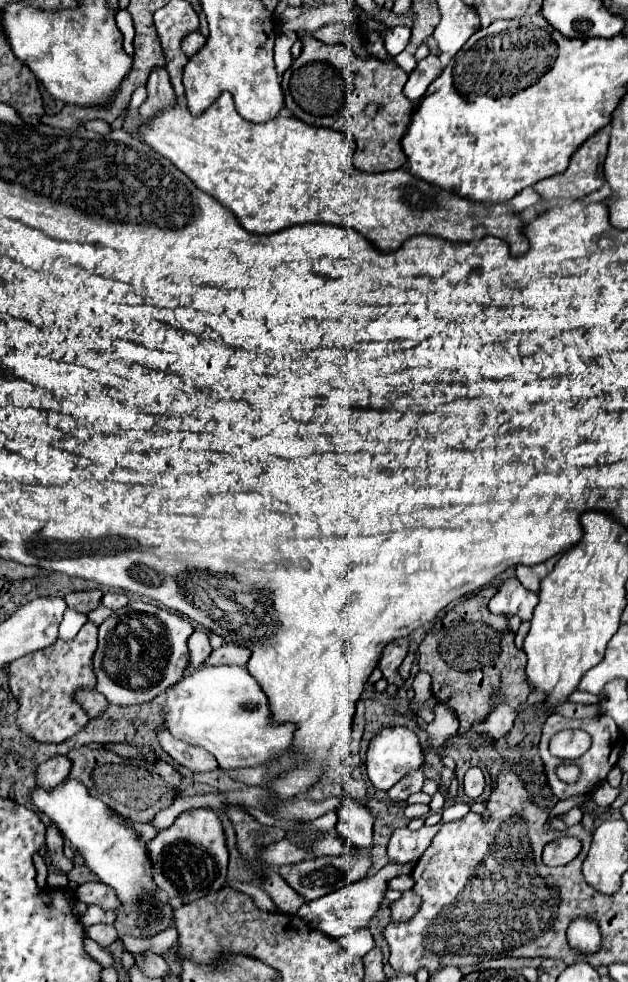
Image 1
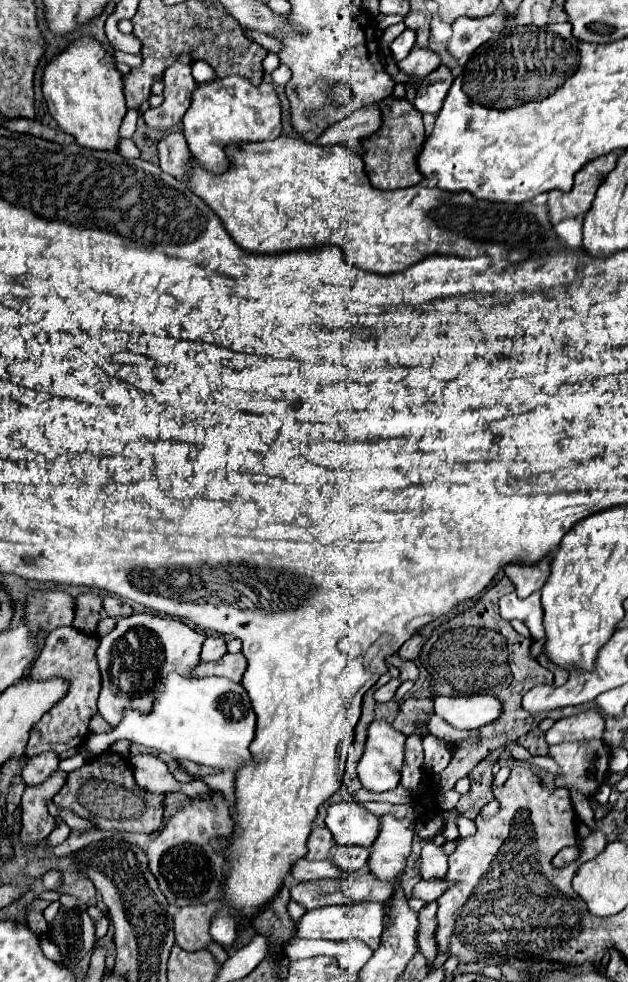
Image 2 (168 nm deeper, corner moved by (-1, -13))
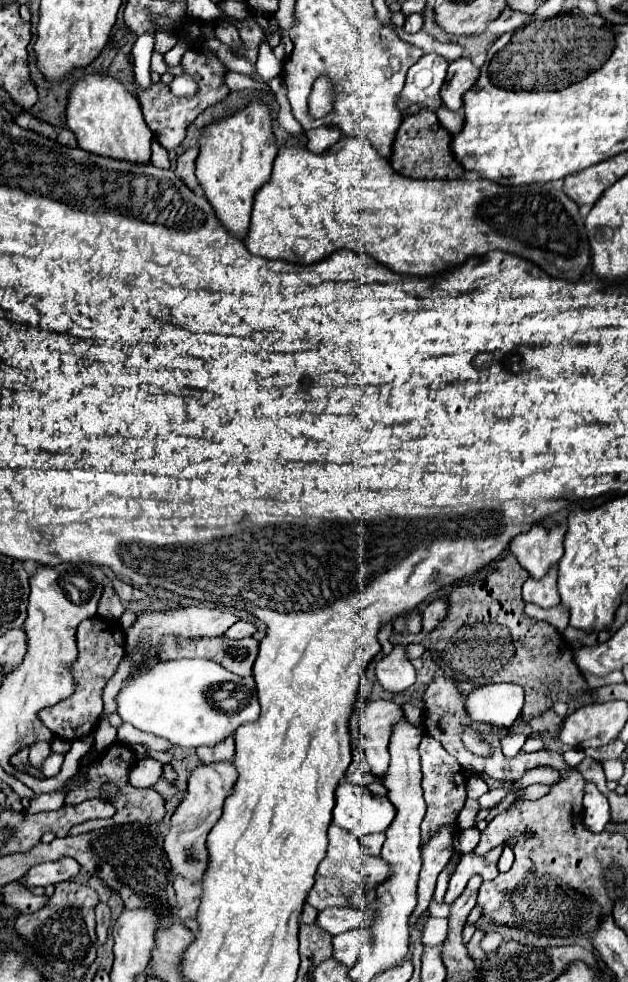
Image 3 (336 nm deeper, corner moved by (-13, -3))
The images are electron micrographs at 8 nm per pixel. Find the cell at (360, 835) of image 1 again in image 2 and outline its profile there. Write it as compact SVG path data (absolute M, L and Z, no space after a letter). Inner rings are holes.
M339 801L327 809L327 829L338 845L371 847L379 835L379 819L357 801Z

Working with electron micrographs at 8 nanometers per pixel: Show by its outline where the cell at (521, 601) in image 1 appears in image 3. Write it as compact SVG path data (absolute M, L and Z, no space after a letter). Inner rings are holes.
M551 567L543 579L529 577L523 583L525 603L537 603L539 607L555 607L561 603L557 591L557 567Z

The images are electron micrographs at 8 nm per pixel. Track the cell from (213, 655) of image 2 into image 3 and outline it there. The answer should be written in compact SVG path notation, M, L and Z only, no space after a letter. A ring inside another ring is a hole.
M237 621L231 629L227 629L225 637L229 639L243 639L243 637L251 637L257 631L257 627L249 621Z

